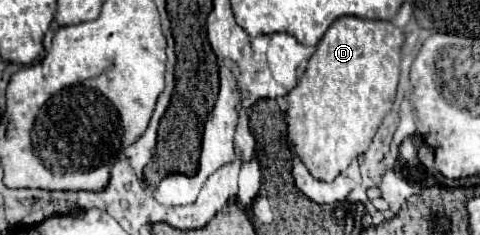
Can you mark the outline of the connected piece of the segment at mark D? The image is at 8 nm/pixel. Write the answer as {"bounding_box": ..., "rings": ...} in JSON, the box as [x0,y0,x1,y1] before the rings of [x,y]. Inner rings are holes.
{"bounding_box":[284,17,404,183],"rings":[[[340,17],[328,27],[324,37],[316,45],[316,51],[310,57],[298,85],[286,95],[288,109],[284,119],[288,125],[288,141],[292,143],[294,153],[300,157],[312,177],[326,183],[334,181],[342,171],[346,171],[350,161],[354,161],[360,153],[368,149],[382,119],[390,113],[394,105],[402,43],[404,33],[390,21]]]}

